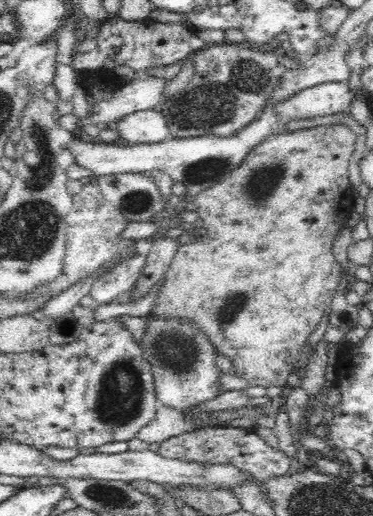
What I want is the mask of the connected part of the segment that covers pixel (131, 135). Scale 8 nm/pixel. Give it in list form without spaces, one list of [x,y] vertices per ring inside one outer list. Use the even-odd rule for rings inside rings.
[[[159,108],[126,115],[118,121],[116,130],[120,135],[120,142],[125,145],[157,143],[170,138],[165,116]]]

